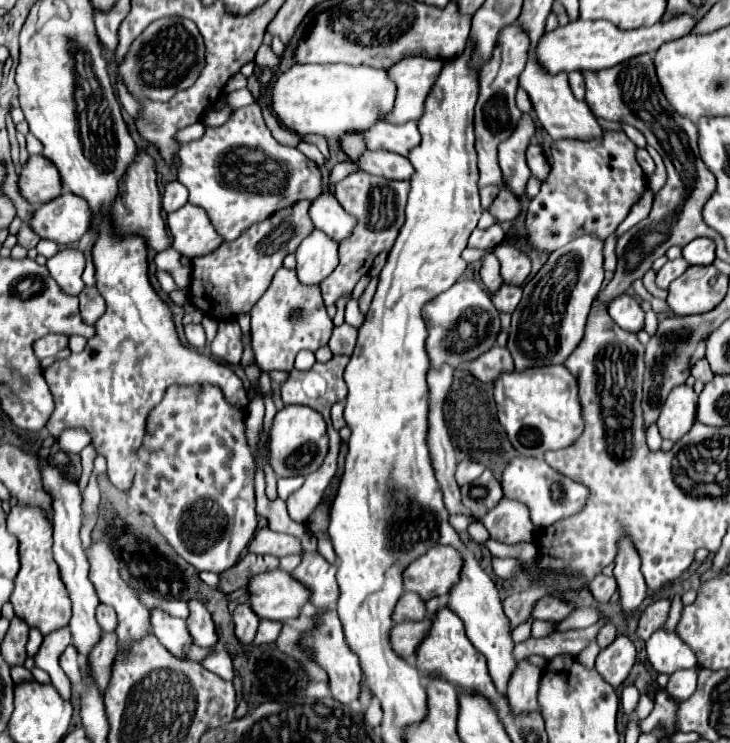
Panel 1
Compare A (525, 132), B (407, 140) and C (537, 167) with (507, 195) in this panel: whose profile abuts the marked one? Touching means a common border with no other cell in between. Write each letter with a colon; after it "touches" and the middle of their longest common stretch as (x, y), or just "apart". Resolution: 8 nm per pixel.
A: touches (513, 191)
B: apart
C: apart

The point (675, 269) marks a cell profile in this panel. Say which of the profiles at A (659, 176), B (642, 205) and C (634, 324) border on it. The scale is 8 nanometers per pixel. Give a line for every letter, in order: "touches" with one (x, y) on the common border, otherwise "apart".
A: apart
B: apart
C: apart

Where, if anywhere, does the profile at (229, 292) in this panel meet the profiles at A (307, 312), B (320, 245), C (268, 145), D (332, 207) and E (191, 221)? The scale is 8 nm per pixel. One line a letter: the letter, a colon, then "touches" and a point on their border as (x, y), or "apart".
A: touches (265, 290)
B: touches (303, 240)
C: touches (269, 217)
D: touches (309, 215)
E: touches (208, 253)

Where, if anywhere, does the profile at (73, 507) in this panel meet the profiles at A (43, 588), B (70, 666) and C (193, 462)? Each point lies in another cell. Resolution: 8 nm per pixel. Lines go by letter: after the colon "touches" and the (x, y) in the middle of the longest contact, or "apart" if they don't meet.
A: touches (60, 575)
B: touches (77, 650)
C: apart

